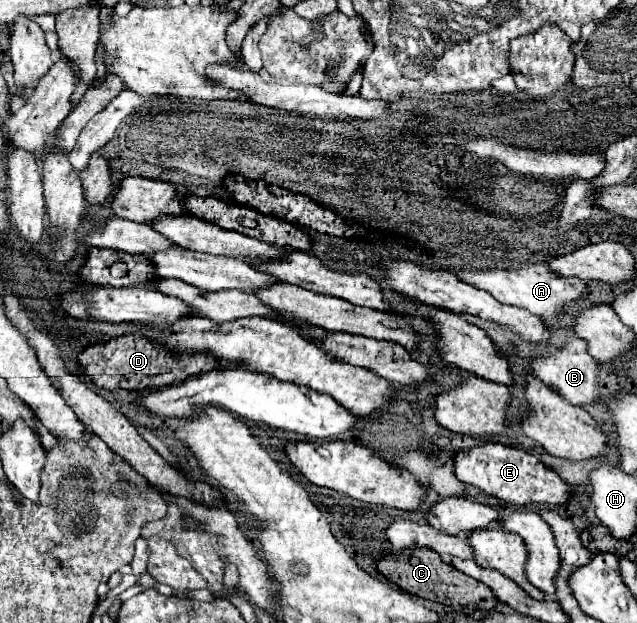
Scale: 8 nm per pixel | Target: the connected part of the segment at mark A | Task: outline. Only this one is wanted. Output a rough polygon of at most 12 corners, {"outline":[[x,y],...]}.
{"outline":[[547,264],[459,270],[463,282],[543,320],[587,294],[587,282]]}

